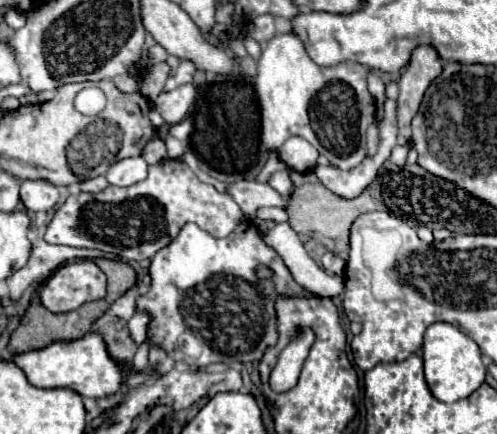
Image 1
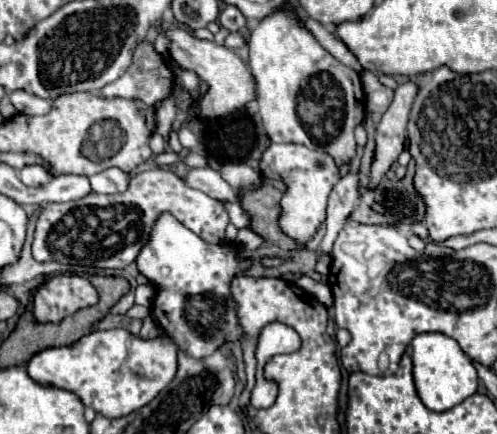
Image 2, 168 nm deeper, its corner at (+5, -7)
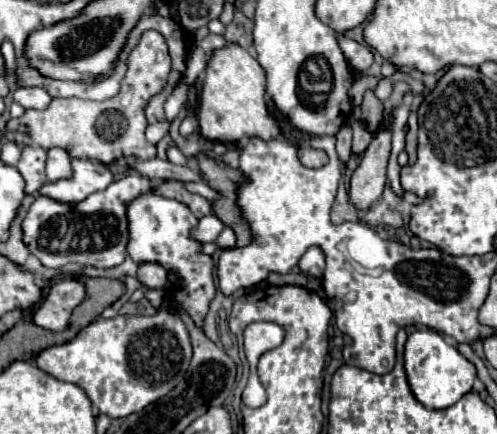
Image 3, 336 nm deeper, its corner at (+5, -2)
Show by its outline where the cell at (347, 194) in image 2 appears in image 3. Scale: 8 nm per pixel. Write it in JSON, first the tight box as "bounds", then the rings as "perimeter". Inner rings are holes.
{"bounds":[300,247,326,277],"perimeter":[[[310,247],[304,257],[300,259],[300,269],[302,273],[306,275],[314,275],[314,277],[322,277],[324,273],[324,267],[326,267],[326,257],[324,257],[324,251],[320,247]]]}

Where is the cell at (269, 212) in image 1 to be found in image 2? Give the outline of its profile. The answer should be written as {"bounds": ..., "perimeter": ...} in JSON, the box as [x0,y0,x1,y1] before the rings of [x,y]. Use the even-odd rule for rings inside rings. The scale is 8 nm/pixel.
{"bounds":[222,202,250,228],"perimeter":[[[222,202],[228,216],[230,216],[230,222],[236,226],[236,228],[246,228],[250,224],[248,220],[248,214],[240,208],[240,204],[230,204],[230,202]]]}

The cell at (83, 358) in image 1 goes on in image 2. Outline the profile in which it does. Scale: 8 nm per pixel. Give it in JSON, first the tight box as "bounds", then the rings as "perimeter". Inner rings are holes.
{"bounds":[28,328,178,418],"perimeter":[[[126,328],[98,330],[82,336],[76,344],[64,348],[46,348],[28,362],[32,380],[70,390],[80,396],[84,406],[94,408],[104,418],[122,418],[144,408],[176,376],[178,348],[170,336],[160,332],[152,340],[130,334]]]}

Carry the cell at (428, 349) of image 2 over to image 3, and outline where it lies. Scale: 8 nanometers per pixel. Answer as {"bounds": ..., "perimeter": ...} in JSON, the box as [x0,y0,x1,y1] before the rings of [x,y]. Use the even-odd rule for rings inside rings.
{"bounds":[404,329,476,409],"perimeter":[[[414,329],[408,335],[404,365],[414,397],[428,409],[446,409],[454,405],[472,389],[476,379],[476,367],[464,355],[460,355],[454,345],[448,345],[444,337],[432,329]]]}

